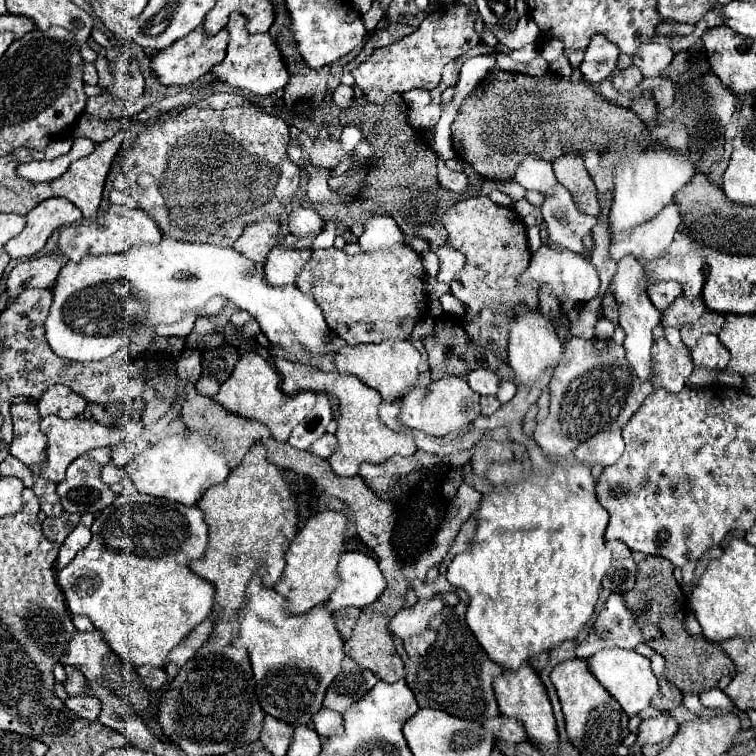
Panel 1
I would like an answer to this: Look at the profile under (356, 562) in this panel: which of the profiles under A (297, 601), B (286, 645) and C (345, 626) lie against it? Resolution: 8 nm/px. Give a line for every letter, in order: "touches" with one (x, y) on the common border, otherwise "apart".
A: touches (338, 576)
B: touches (327, 609)
C: touches (348, 606)

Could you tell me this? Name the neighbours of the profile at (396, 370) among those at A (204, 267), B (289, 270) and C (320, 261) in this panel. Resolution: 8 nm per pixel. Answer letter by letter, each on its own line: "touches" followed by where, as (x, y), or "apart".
A: touches (320, 358)
B: apart
C: touches (378, 342)

